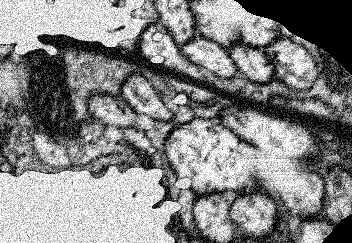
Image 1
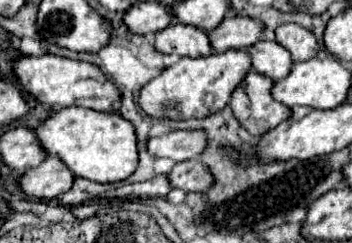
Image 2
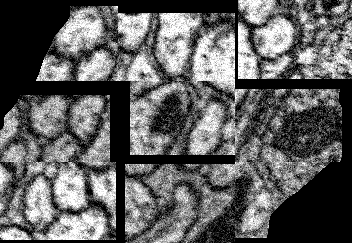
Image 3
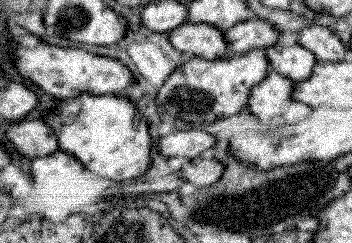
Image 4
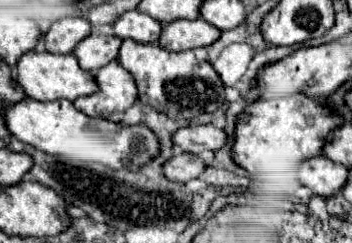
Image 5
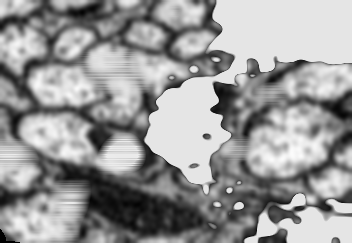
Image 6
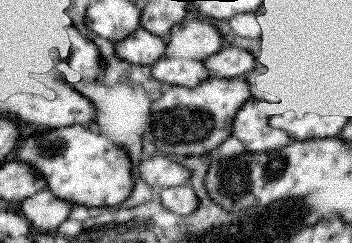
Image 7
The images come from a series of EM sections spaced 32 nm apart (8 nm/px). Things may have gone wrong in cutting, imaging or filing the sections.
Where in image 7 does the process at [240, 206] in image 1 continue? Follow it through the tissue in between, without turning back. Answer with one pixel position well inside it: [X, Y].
[14, 182]

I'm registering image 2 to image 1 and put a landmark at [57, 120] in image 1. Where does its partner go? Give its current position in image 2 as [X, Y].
[230, 216]

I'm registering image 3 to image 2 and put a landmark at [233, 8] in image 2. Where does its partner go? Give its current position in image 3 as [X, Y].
[34, 142]

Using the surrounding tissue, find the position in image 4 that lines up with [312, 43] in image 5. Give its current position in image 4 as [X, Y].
[65, 45]

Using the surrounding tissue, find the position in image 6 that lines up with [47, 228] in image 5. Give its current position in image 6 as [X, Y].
[53, 235]

